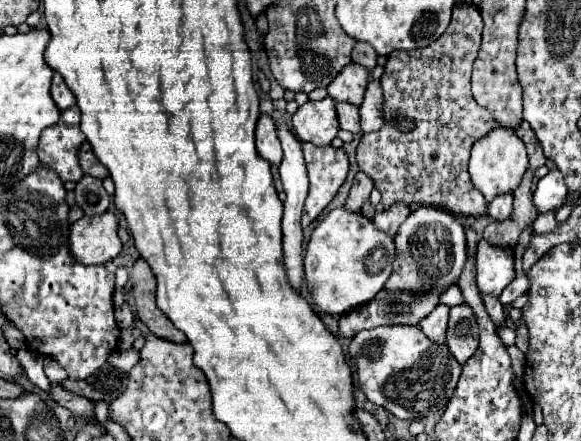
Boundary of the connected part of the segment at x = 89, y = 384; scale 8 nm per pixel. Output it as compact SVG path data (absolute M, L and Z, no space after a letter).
M105 364L101 368L101 376L97 372L97 374L89 376L87 380L71 380L71 378L67 378L67 380L63 380L59 384L63 388L67 388L69 392L73 392L73 394L89 398L91 402L99 402L99 400L111 402L111 400L119 398L121 392L125 390L125 386L127 386L127 372L111 368L111 366Z

